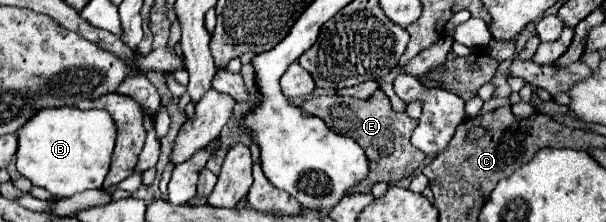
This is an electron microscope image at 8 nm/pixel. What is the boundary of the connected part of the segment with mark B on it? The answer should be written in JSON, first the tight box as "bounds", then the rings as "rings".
{"bounds":[17,108,115,198],"rings":[[[41,108],[19,128],[17,170],[29,178],[33,186],[41,186],[59,198],[73,196],[83,190],[101,188],[115,146],[115,124],[103,110]]]}

